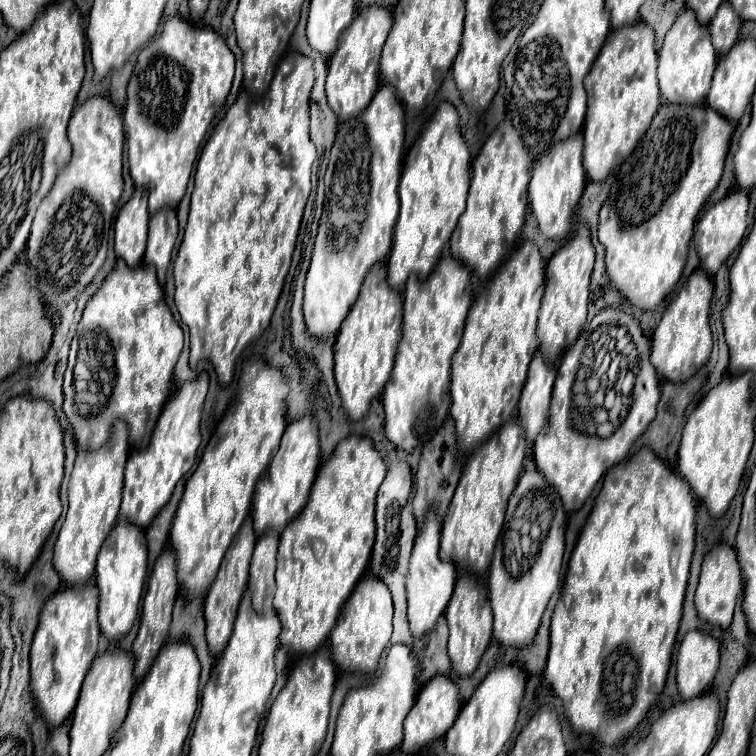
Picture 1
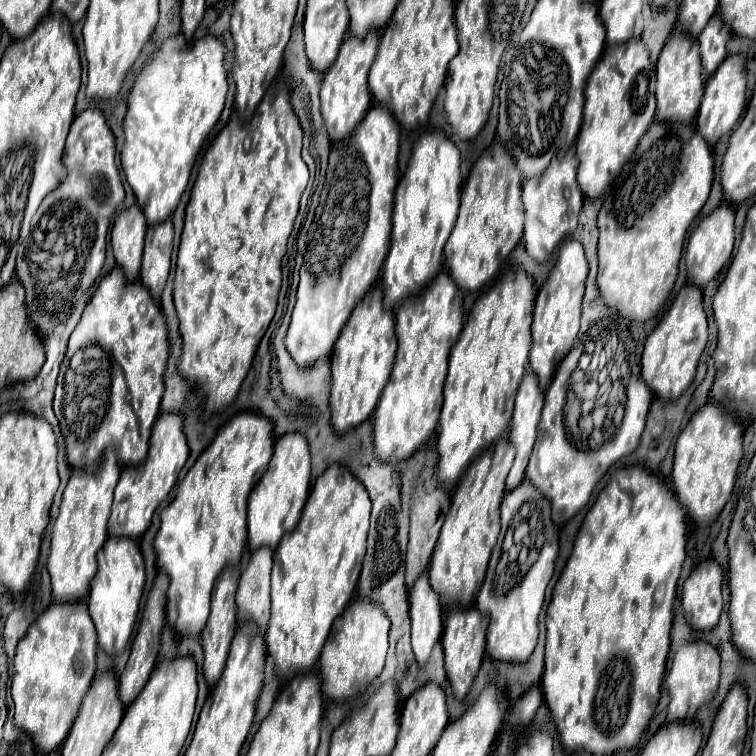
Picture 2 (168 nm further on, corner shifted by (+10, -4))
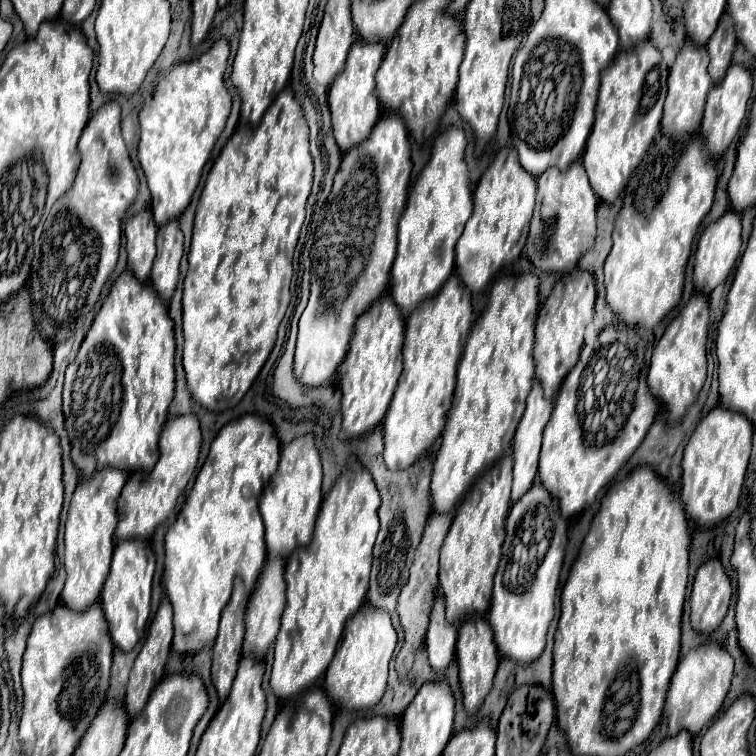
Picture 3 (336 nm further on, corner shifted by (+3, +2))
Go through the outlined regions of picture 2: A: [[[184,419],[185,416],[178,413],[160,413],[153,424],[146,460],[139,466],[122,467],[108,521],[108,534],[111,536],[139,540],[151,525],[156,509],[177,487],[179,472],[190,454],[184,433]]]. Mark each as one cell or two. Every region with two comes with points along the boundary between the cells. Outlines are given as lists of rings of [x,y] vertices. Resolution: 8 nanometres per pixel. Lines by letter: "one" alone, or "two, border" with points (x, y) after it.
A: one

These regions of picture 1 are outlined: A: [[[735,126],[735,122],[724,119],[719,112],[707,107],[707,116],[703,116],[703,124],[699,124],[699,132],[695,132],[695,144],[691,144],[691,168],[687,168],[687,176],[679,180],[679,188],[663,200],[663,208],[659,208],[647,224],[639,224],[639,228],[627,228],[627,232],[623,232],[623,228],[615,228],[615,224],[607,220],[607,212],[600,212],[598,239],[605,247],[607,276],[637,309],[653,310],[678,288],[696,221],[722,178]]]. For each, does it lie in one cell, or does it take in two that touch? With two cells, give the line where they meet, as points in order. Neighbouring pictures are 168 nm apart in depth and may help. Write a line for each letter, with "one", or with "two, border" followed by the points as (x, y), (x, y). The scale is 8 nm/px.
A: one

